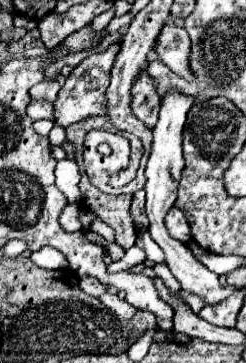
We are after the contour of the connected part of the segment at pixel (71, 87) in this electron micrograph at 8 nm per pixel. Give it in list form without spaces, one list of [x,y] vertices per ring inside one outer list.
[[[121,40],[109,44],[105,50],[87,56],[79,66],[73,68],[73,72],[67,76],[65,84],[61,86],[57,102],[55,102],[55,124],[71,126],[71,124],[75,124],[75,122],[79,122],[83,118],[103,114],[103,92],[107,90],[109,72],[111,72],[113,60],[115,60],[115,56],[119,52],[119,44],[121,44]]]

